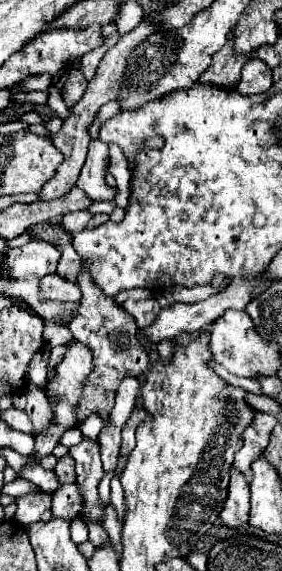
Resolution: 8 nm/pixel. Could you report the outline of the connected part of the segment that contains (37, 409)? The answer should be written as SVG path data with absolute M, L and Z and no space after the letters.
M28 383L28 385L24 387L24 395L26 395L26 399L28 399L24 411L28 411L28 417L30 417L32 423L34 423L34 433L32 433L32 435L36 435L38 431L44 431L46 427L52 425L54 411L52 411L52 407L50 407L50 403L48 403L48 397L46 397L44 389Z

